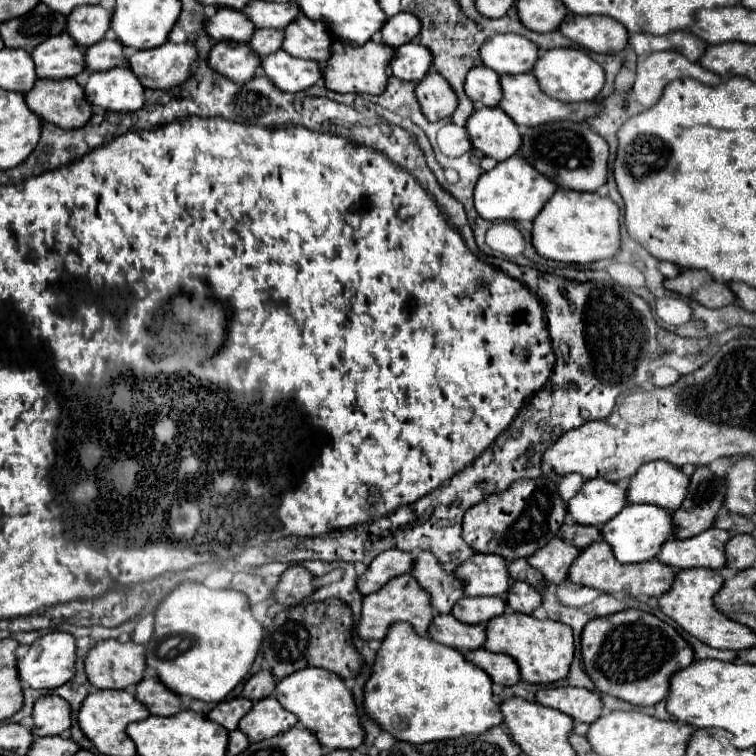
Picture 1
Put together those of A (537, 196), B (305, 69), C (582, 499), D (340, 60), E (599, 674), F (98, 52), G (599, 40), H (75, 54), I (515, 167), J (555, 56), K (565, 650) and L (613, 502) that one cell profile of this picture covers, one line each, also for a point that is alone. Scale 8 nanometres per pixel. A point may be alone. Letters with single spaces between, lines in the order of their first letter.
A I
B
C L
D
E
F
G
H
J
K

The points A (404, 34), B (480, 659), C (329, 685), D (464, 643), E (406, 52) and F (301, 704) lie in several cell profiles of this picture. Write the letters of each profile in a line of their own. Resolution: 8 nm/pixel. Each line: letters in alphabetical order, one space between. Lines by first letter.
A
B
C F
D
E

